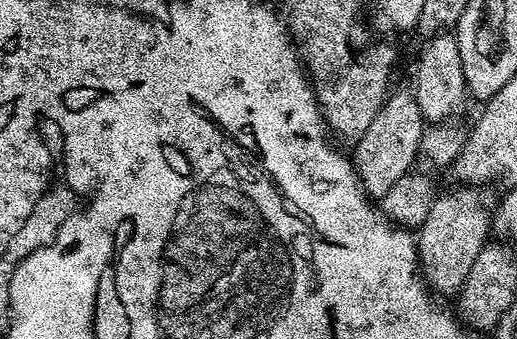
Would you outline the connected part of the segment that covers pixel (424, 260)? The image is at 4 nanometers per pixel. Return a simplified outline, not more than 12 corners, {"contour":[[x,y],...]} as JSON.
{"contour":[[477,191],[439,195],[416,232],[425,283],[461,292],[488,243]]}

